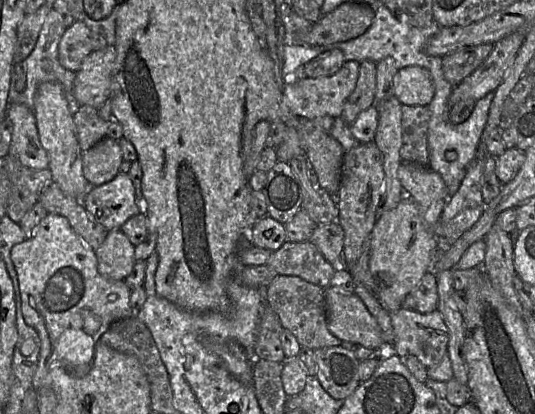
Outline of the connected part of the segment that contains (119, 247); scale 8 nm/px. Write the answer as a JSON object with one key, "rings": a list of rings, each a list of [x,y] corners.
{"rings":[[[121,230],[108,231],[95,251],[99,274],[110,280],[124,280],[136,262],[134,249],[135,246]]]}

